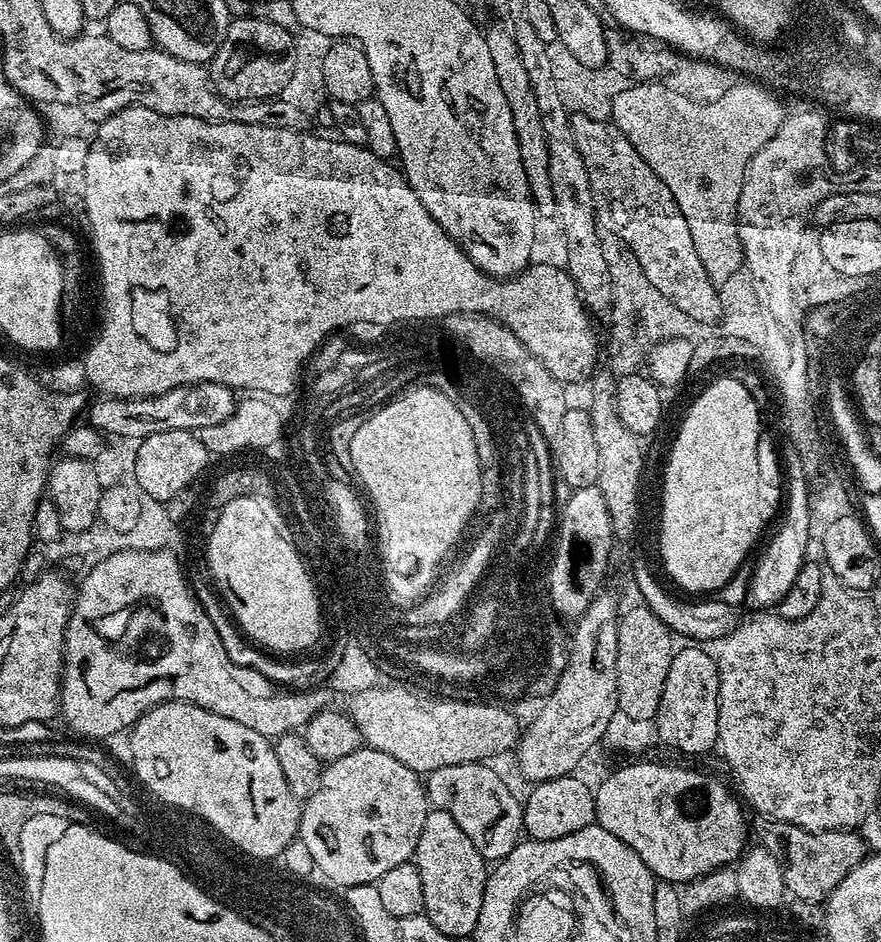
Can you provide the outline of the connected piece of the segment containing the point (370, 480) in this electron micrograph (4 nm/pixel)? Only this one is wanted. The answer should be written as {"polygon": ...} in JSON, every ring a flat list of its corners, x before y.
{"polygon":[[439,387,415,388,367,417,350,445,350,468,364,483,363,491,369,492,380,507,383,555,390,563,392,585,399,592,407,588,424,594,430,588,428,580,435,581,441,575,440,563,459,546,476,507,481,507,483,478,474,434,458,406]]}

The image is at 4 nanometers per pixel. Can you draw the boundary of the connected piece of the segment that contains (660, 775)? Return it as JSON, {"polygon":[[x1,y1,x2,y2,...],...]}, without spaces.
{"polygon":[[652,760,624,764,617,772,610,773,601,782,600,788,598,784,595,789,595,823,610,830,614,838,626,842,626,846,630,846,630,850,646,862,657,881,684,886,699,876,735,865,745,853,744,839,749,838,750,828,746,818,744,822,745,805,733,789,732,792,718,777,699,772,696,768,683,768,680,764,655,764]]}

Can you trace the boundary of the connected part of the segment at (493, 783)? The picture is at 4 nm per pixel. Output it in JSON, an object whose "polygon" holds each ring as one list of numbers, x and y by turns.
{"polygon":[[477,762,474,764,455,764,454,766,442,766,438,770,427,773,426,791,428,803,432,808,442,810,462,826,462,834,474,842,478,854,482,854,485,862,499,862,505,860,522,839,524,831,524,805,521,797,512,793,512,788,492,769,493,765,488,762]]}

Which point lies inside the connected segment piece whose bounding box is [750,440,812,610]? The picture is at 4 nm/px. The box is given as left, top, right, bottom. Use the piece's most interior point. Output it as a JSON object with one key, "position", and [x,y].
{"position":[780,566]}

